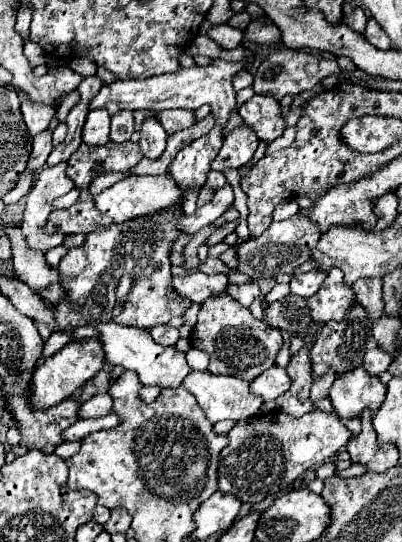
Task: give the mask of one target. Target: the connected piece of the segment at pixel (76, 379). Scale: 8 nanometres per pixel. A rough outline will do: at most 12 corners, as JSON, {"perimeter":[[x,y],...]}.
{"perimeter":[[99,339],[65,345],[35,367],[29,407],[75,395],[105,365]]}

